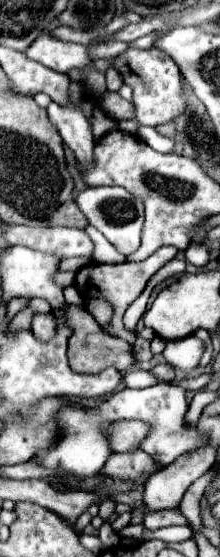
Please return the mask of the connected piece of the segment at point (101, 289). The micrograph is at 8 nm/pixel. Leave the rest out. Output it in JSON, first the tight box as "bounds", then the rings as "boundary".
{"bounds":[75,246,177,344],"boundary":[[[163,246],[159,248],[155,254],[151,254],[147,260],[143,262],[123,262],[123,264],[89,264],[85,268],[81,268],[75,276],[75,288],[79,290],[79,294],[83,298],[101,298],[101,300],[107,300],[115,314],[109,322],[109,326],[105,326],[103,330],[109,334],[109,336],[115,336],[115,338],[121,338],[125,340],[127,344],[133,344],[135,342],[135,334],[125,330],[123,326],[123,314],[125,314],[125,308],[129,308],[129,304],[143,292],[143,288],[147,286],[149,278],[161,268],[165,266],[169,260],[173,260],[177,256],[177,248],[171,248],[171,246]]]}

